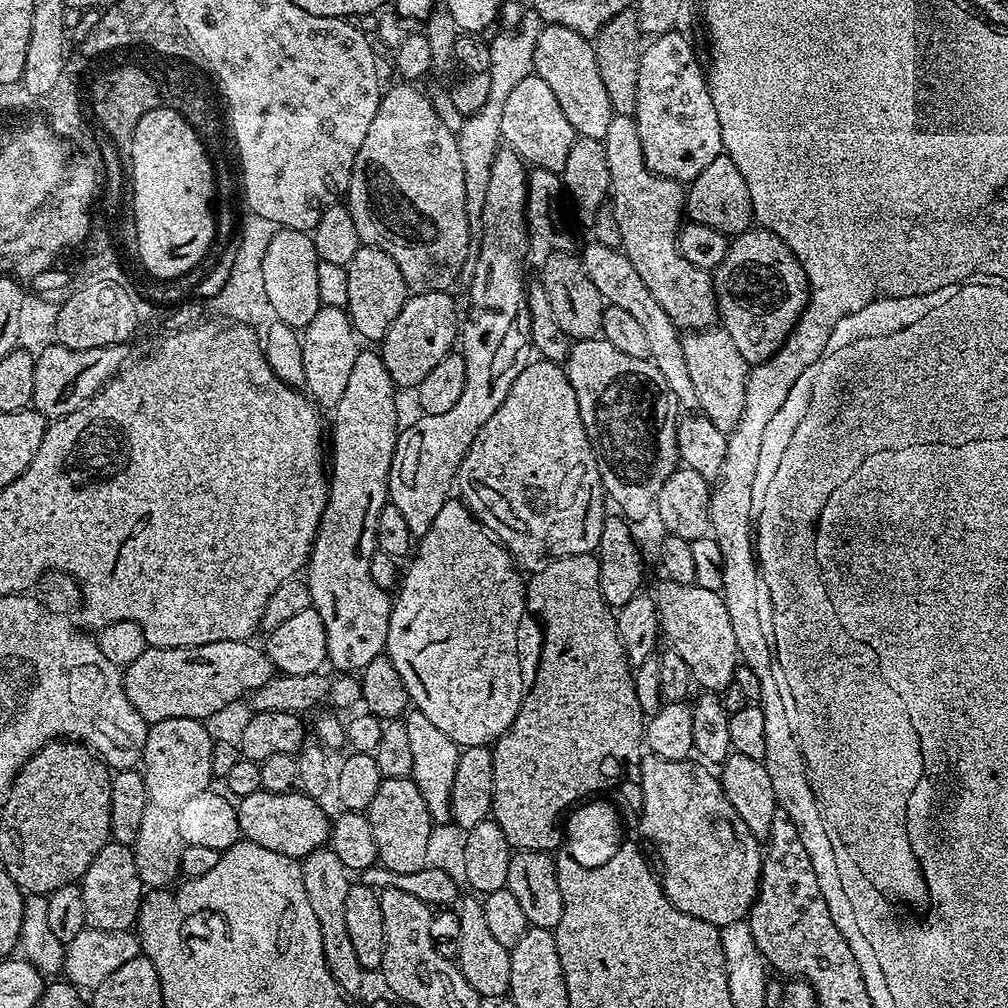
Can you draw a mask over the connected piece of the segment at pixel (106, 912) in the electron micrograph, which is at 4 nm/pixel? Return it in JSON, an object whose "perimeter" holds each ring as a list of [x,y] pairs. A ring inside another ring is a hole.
{"perimeter":[[[109,842],[98,850],[94,862],[79,880],[82,899],[86,902],[88,927],[98,930],[129,931],[140,915],[140,902],[146,895],[146,886],[138,878],[138,866],[134,866],[135,851],[129,845]]]}

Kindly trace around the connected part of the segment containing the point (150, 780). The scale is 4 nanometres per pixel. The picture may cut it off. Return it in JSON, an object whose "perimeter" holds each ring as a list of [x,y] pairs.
{"perimeter":[[[166,718],[149,727],[142,771],[151,803],[178,810],[186,802],[190,802],[194,794],[209,791],[211,784],[208,783],[214,780],[212,772],[214,736],[204,727],[201,721],[194,718]]]}

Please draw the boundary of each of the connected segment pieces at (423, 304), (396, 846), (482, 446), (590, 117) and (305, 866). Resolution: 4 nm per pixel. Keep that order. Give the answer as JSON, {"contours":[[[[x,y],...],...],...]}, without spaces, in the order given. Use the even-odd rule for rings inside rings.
{"contours":[[[[417,292],[409,295],[398,318],[390,322],[390,330],[386,330],[378,351],[397,389],[415,389],[422,378],[426,378],[426,374],[430,374],[430,370],[442,362],[444,355],[453,351],[458,340],[458,320],[456,324],[456,304],[450,297],[448,292]]],[[[411,778],[381,779],[378,794],[374,794],[374,802],[370,802],[366,815],[370,830],[374,830],[374,846],[378,846],[376,859],[380,866],[395,874],[409,874],[424,868],[427,862],[426,844],[434,821]]],[[[536,358],[522,369],[518,378],[514,378],[514,386],[510,386],[510,394],[506,394],[502,406],[498,406],[498,410],[490,414],[490,422],[486,422],[486,426],[478,430],[478,438],[474,438],[470,450],[462,458],[460,468],[456,471],[454,484],[458,492],[460,488],[458,496],[462,503],[471,510],[473,516],[484,525],[485,529],[504,545],[521,569],[539,569],[545,562],[558,556],[595,553],[598,542],[602,538],[602,526],[606,519],[606,511],[604,512],[606,493],[604,484],[600,481],[600,471],[596,465],[596,456],[592,452],[592,444],[582,426],[582,414],[578,410],[578,398],[574,394],[574,386],[570,386],[567,371],[559,363]]],[[[544,24],[534,46],[532,70],[535,76],[542,78],[542,82],[546,82],[546,86],[550,86],[577,137],[603,140],[614,113],[610,97],[606,95],[606,86],[602,83],[602,74],[598,74],[596,49],[589,37],[561,24]]],[[[327,847],[315,848],[308,856],[300,860],[302,870],[302,886],[306,886],[306,898],[314,909],[314,918],[318,918],[318,926],[322,930],[322,950],[326,958],[326,966],[334,978],[334,982],[345,994],[353,994],[364,984],[366,969],[358,962],[358,954],[354,954],[354,946],[350,943],[350,934],[346,931],[346,894],[353,881],[350,870]]]]}

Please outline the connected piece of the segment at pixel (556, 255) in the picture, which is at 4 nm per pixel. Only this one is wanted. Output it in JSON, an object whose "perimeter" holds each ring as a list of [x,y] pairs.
{"perimeter":[[[550,250],[546,255],[548,256],[542,262],[538,282],[548,295],[557,326],[570,340],[595,339],[600,333],[606,305],[598,288],[586,274],[583,261],[572,252]]]}

